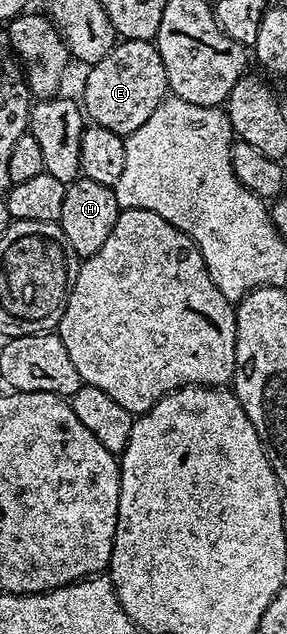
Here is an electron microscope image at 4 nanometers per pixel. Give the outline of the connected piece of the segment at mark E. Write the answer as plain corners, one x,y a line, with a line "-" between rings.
127,39
112,47
107,57
92,64
87,77
83,111
96,126
127,137
135,133
135,129
139,129
151,113
155,113
168,91
167,73
163,69
163,57
159,57
156,42

